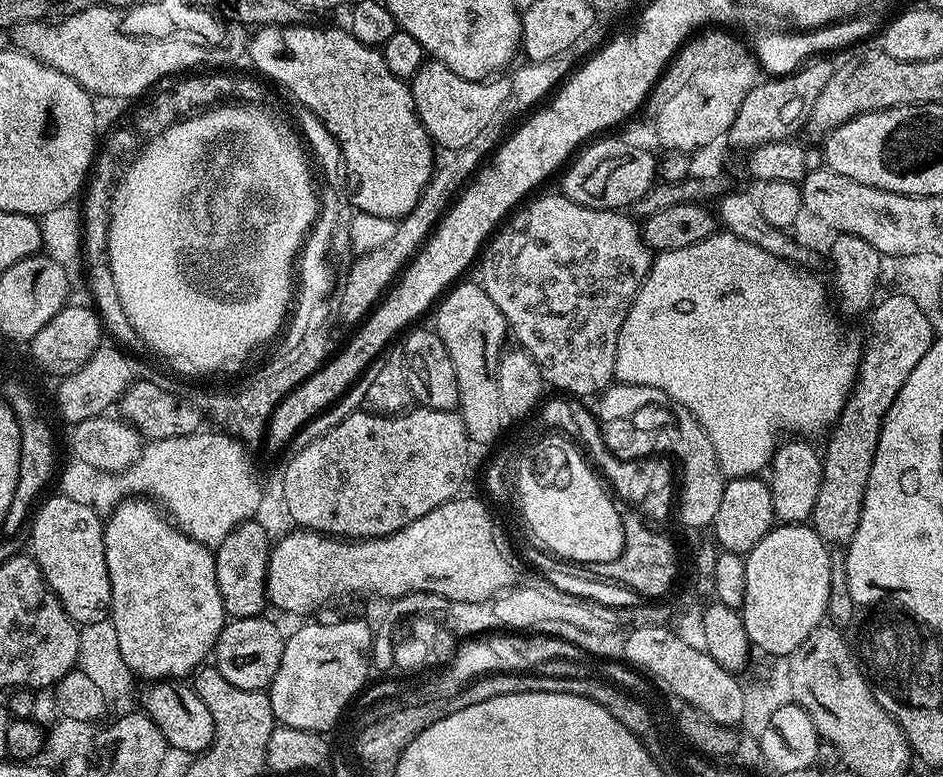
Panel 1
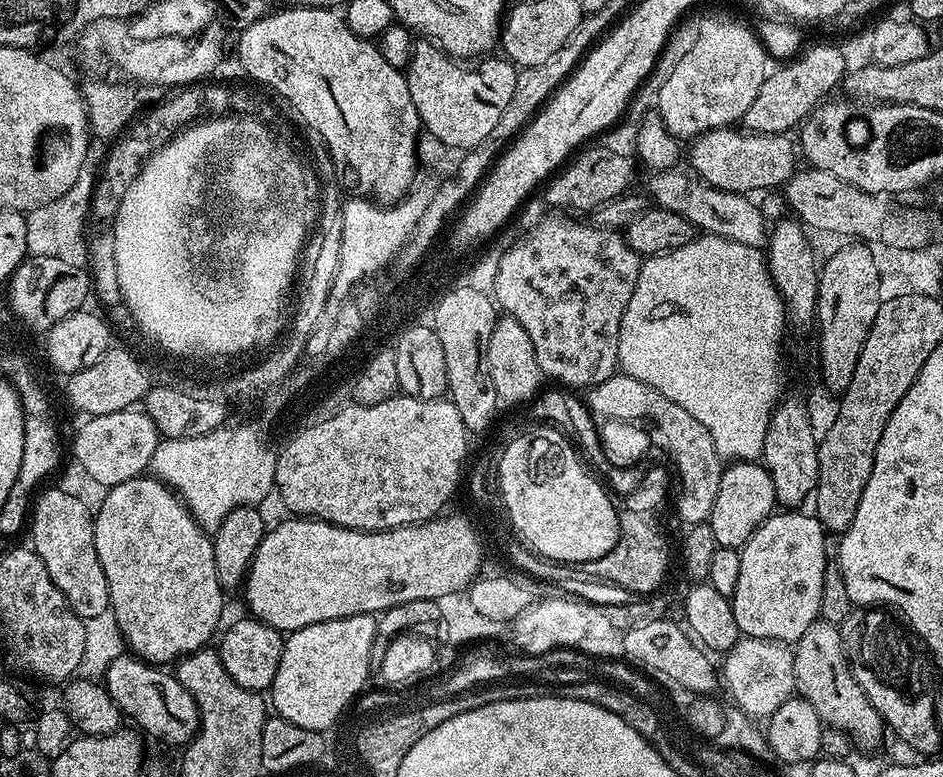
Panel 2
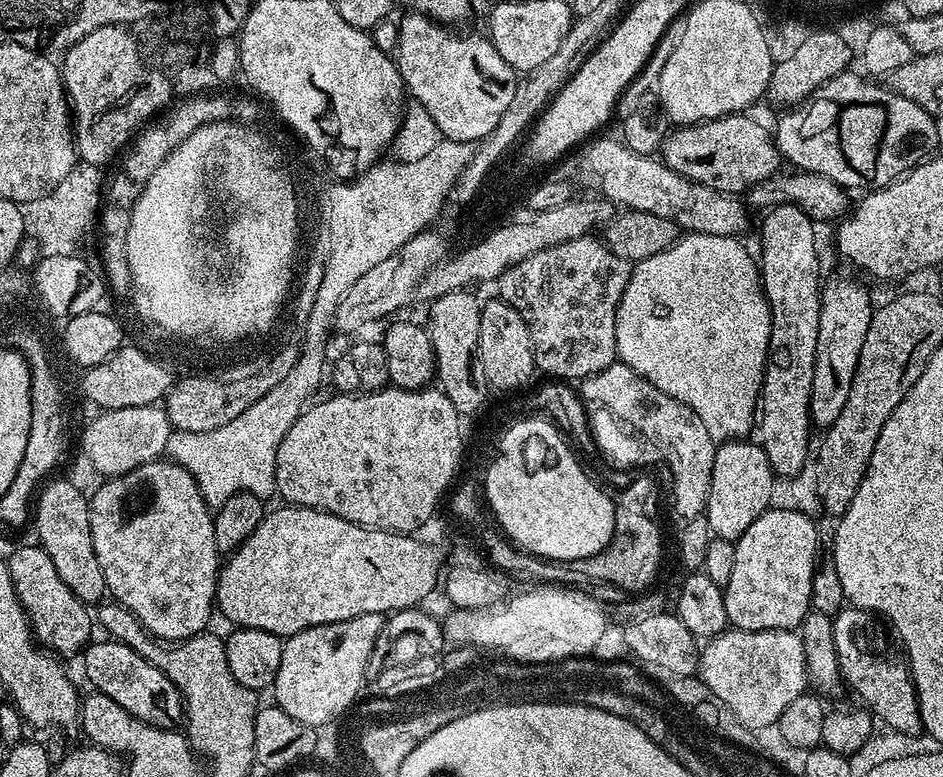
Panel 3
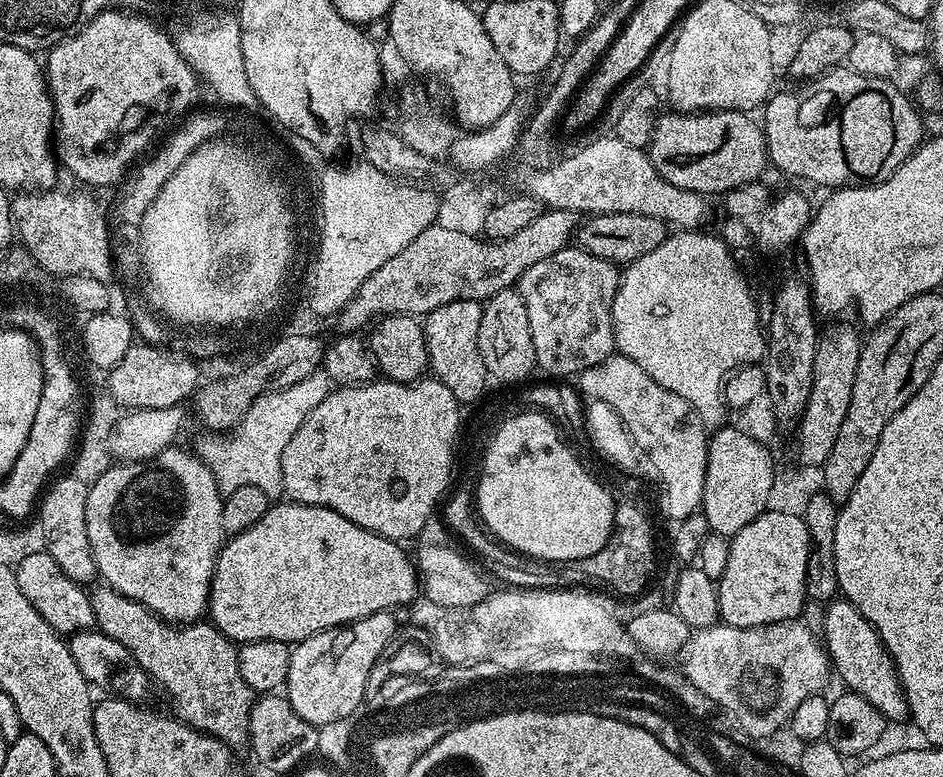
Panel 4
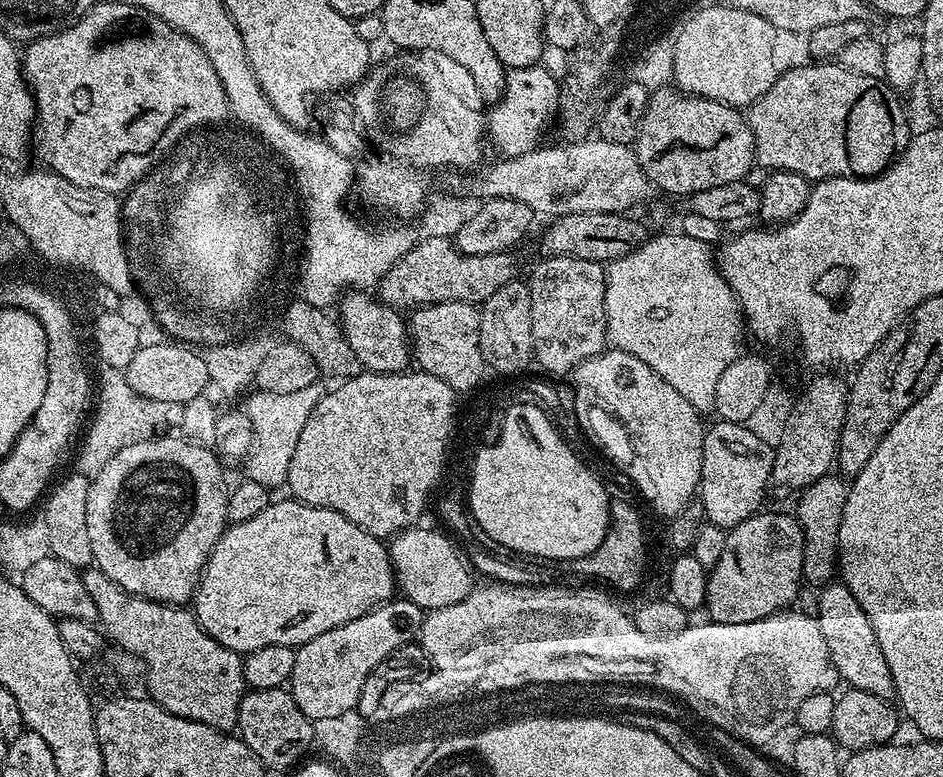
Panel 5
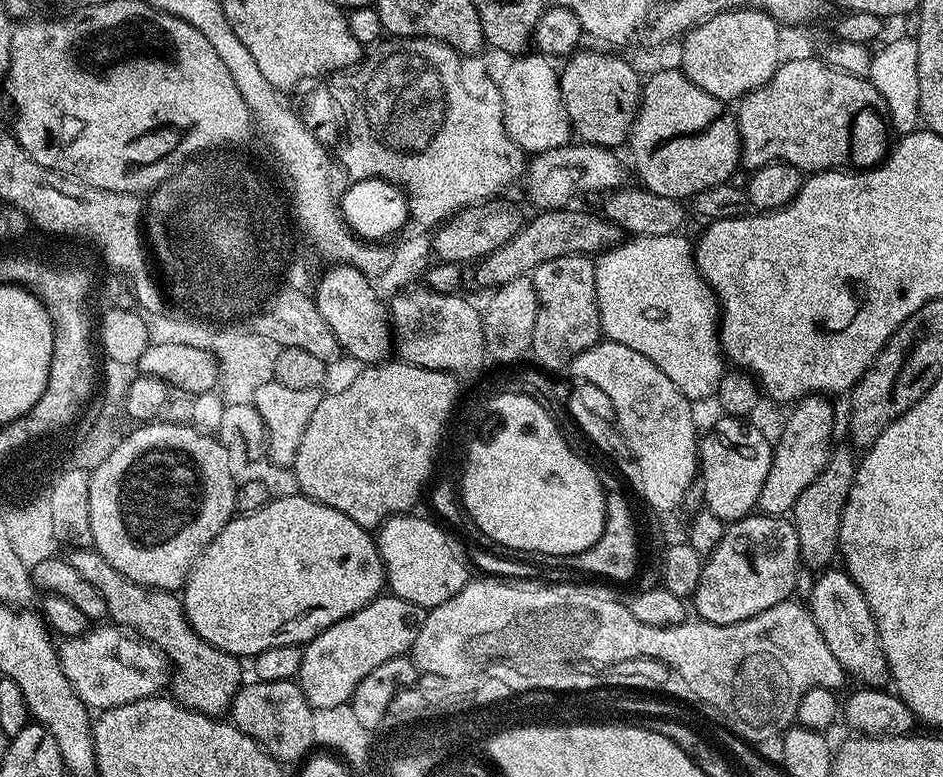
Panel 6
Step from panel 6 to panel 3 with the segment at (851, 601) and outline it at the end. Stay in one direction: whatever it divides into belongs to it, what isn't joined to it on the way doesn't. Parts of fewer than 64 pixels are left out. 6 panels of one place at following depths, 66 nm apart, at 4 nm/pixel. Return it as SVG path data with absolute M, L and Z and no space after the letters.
M851 606L845 607L832 621L834 650L838 658L840 674L845 685L849 684L861 696L863 707L872 713L877 721L885 720L896 732L904 736L921 735L920 707L916 697L916 685L904 680L907 672L892 668L890 655L868 652L869 613Z

